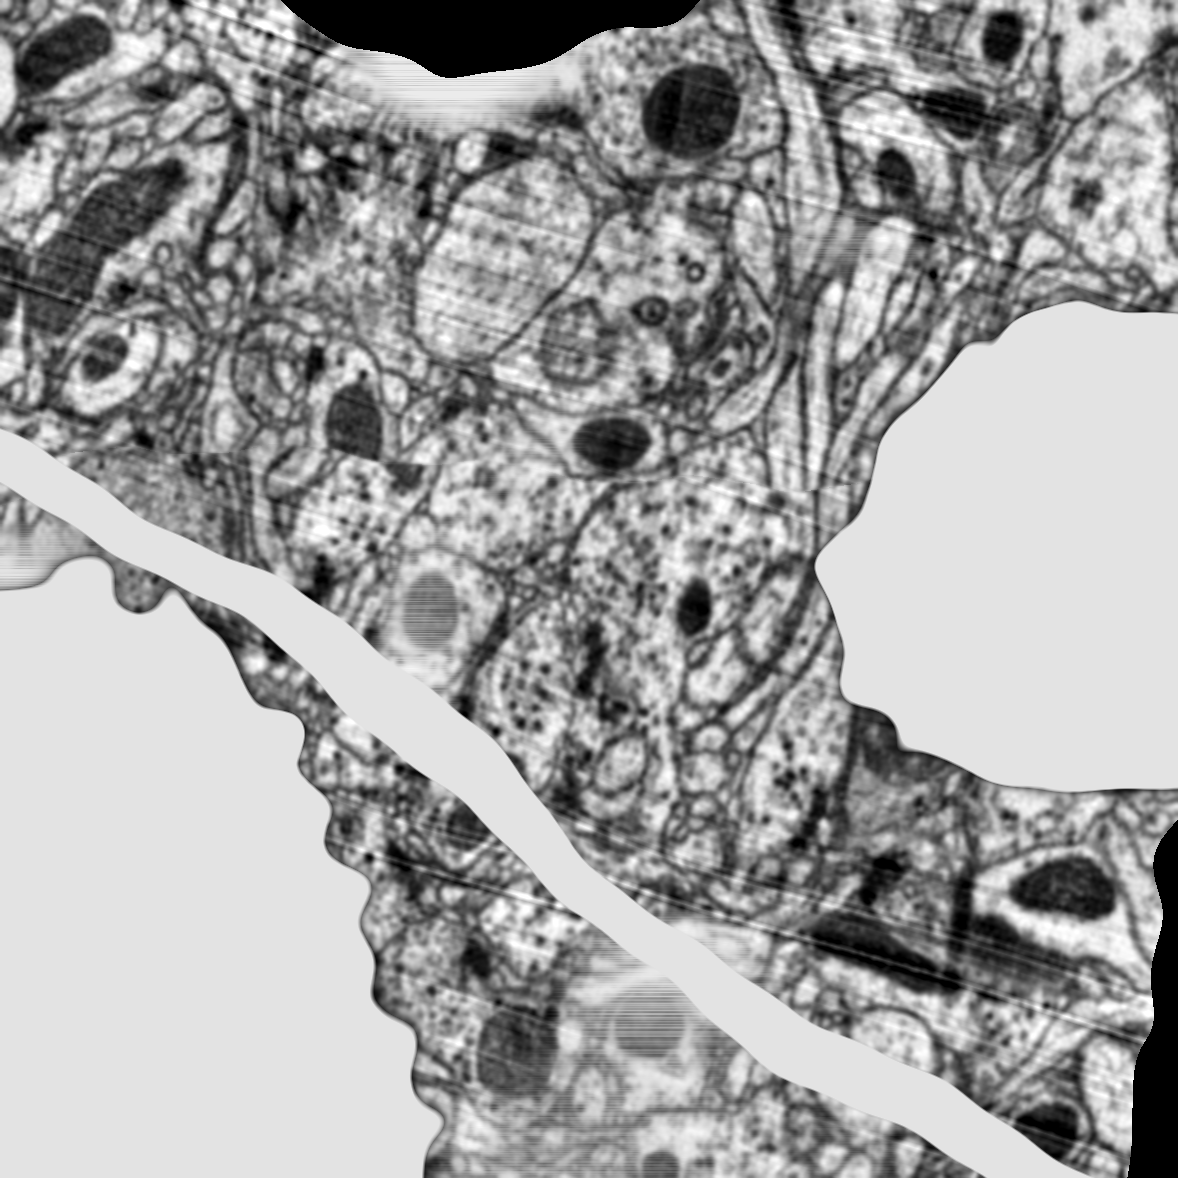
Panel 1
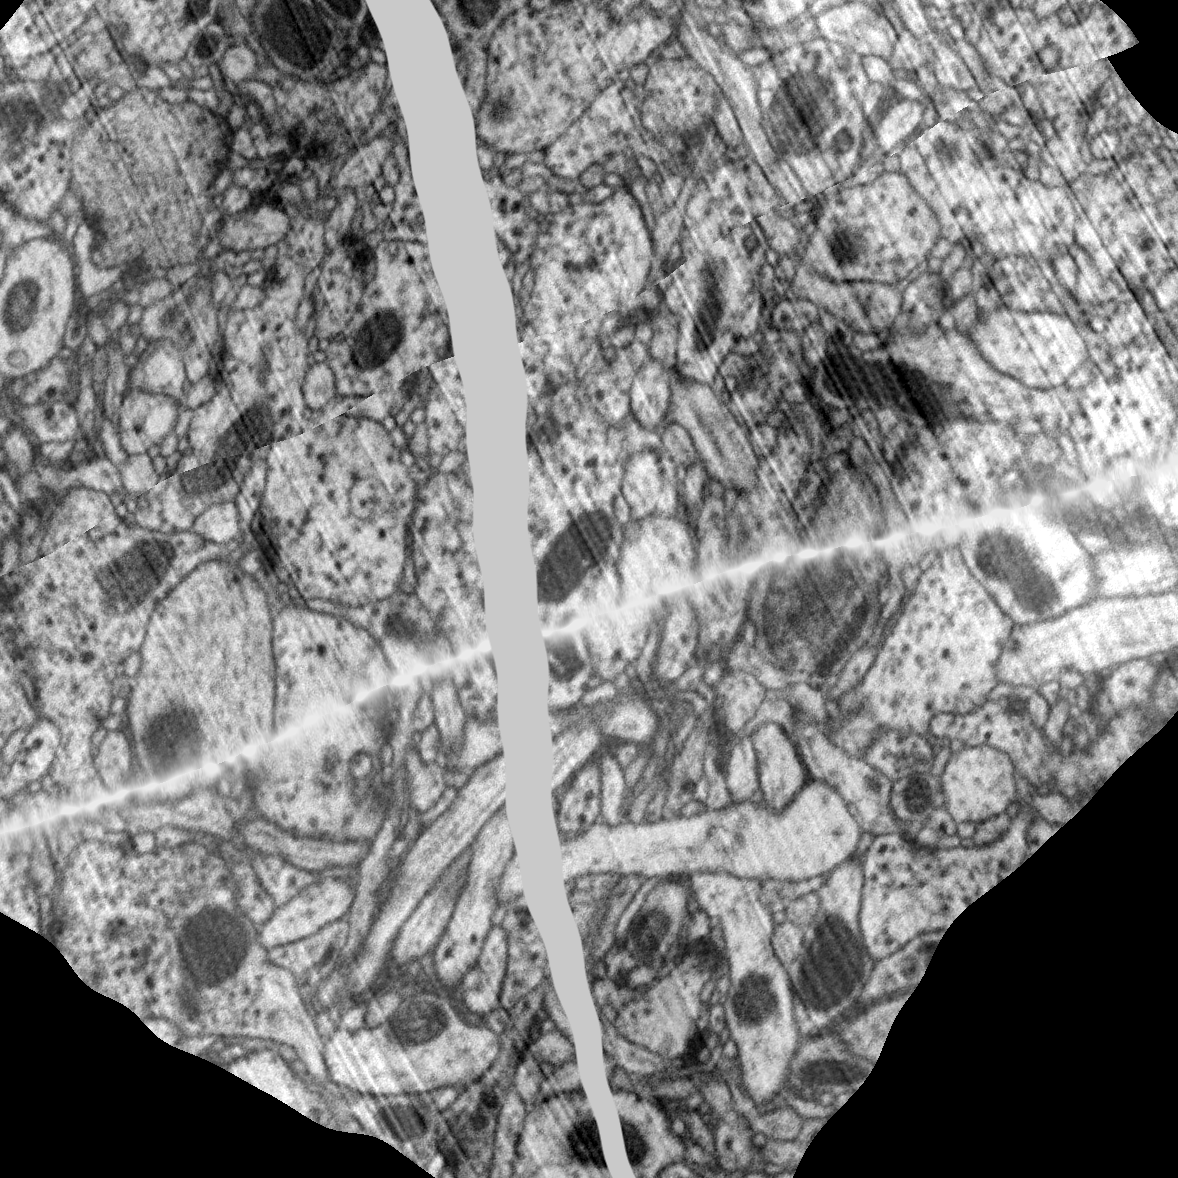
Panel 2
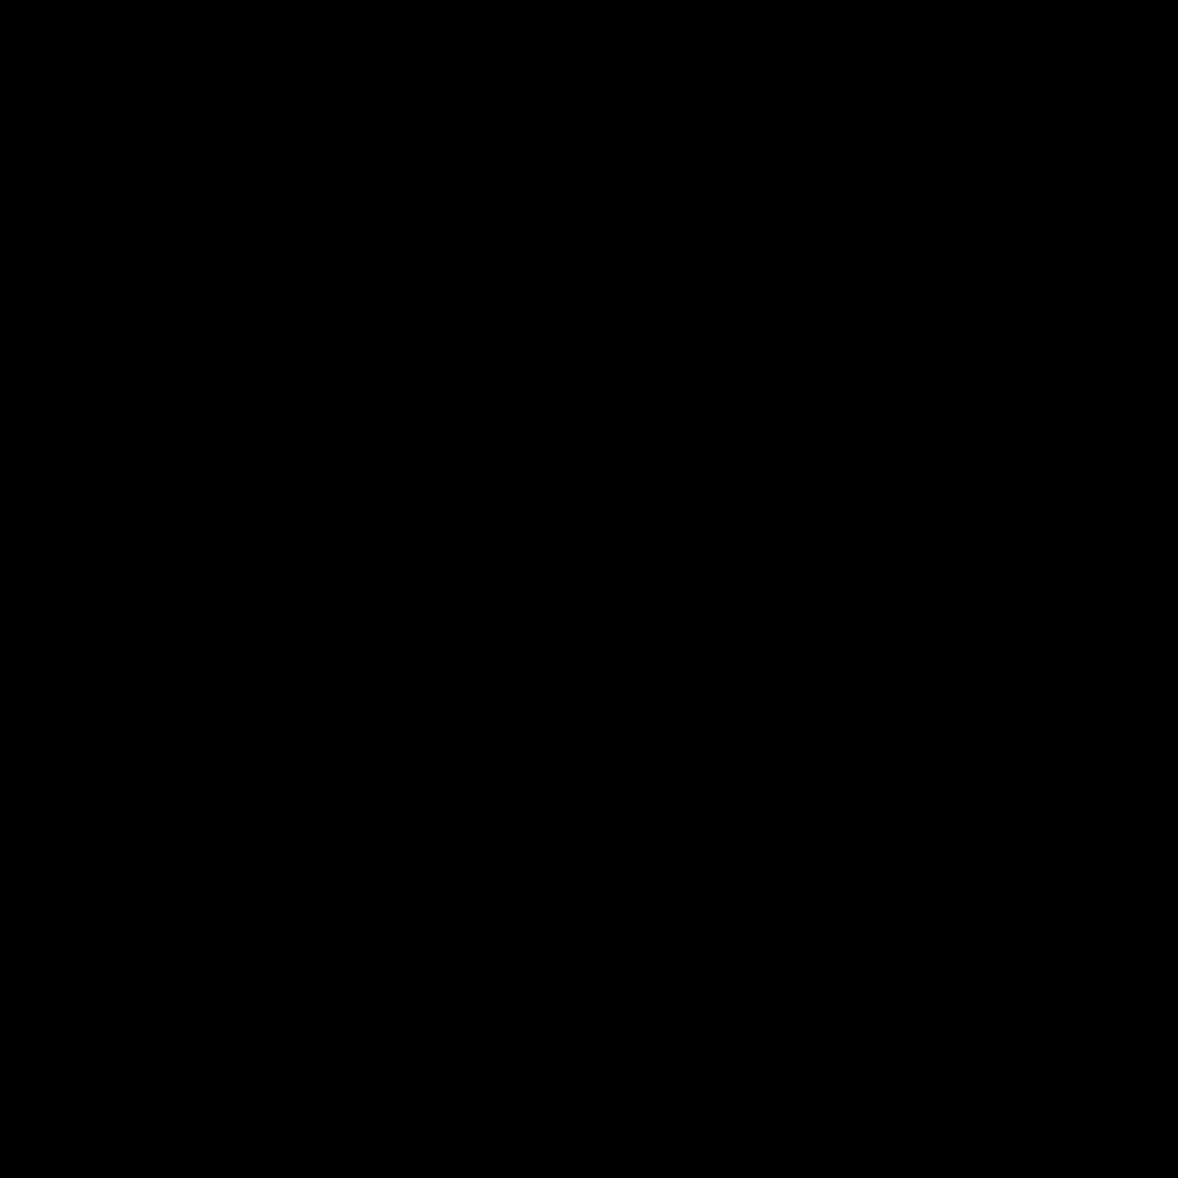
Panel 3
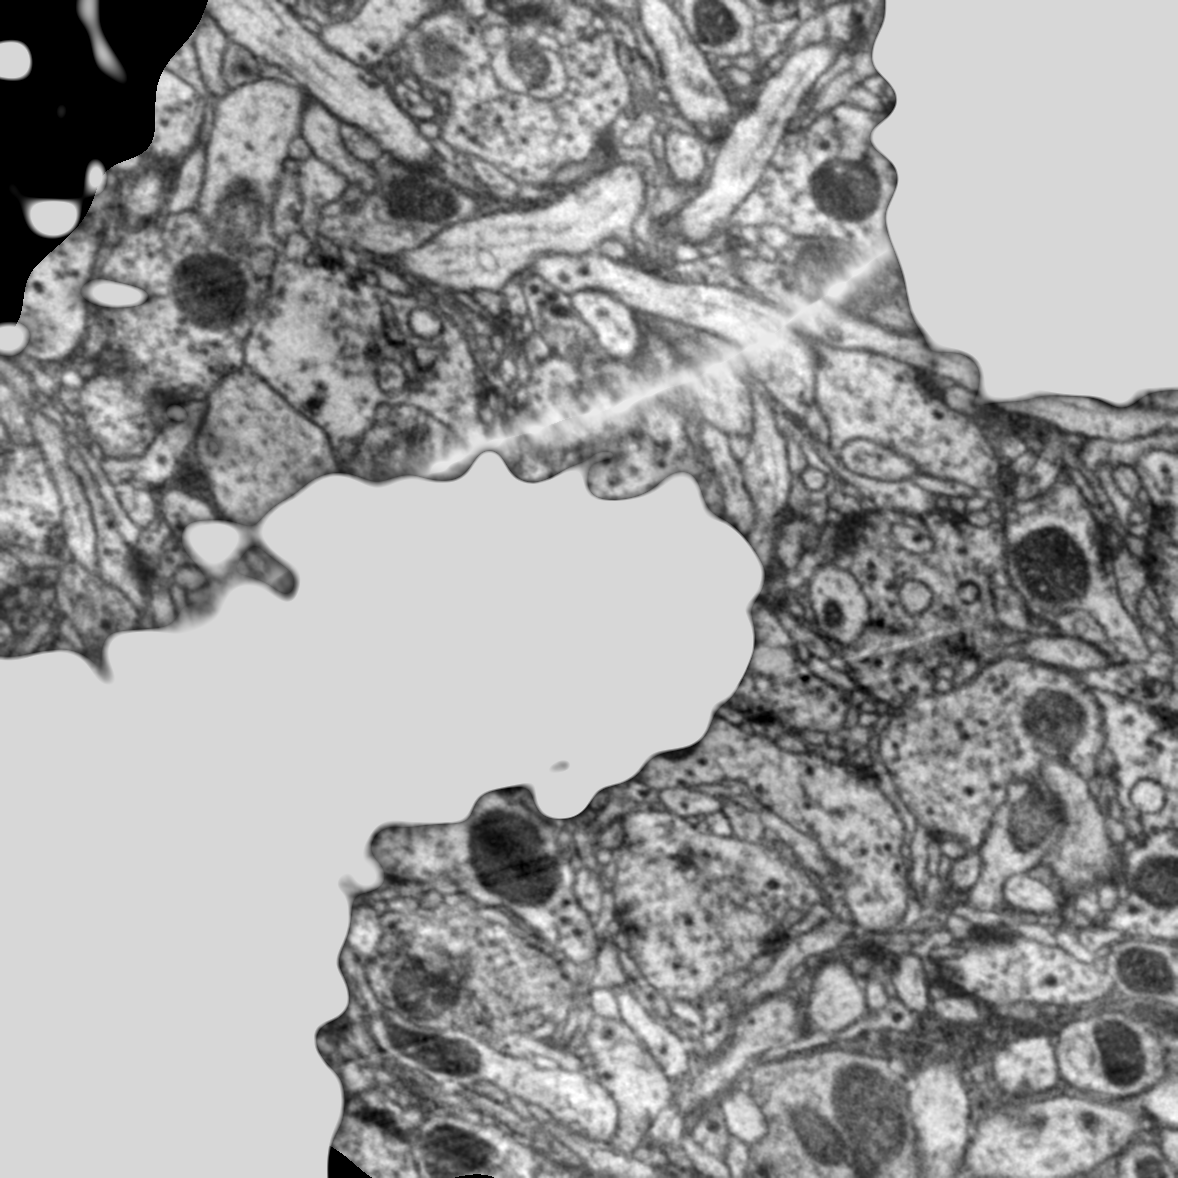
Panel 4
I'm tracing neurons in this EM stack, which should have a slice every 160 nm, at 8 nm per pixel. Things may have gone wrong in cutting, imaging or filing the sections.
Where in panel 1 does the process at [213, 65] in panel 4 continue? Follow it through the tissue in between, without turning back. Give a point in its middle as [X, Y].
[873, 80]

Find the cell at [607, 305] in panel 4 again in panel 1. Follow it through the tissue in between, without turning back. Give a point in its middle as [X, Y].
[661, 563]

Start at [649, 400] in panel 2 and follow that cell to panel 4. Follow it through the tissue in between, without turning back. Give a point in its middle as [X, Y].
[843, 610]

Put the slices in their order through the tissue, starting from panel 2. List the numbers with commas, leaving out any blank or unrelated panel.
2, 1, 4

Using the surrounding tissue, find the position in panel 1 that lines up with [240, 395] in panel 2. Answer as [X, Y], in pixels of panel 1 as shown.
[350, 466]

